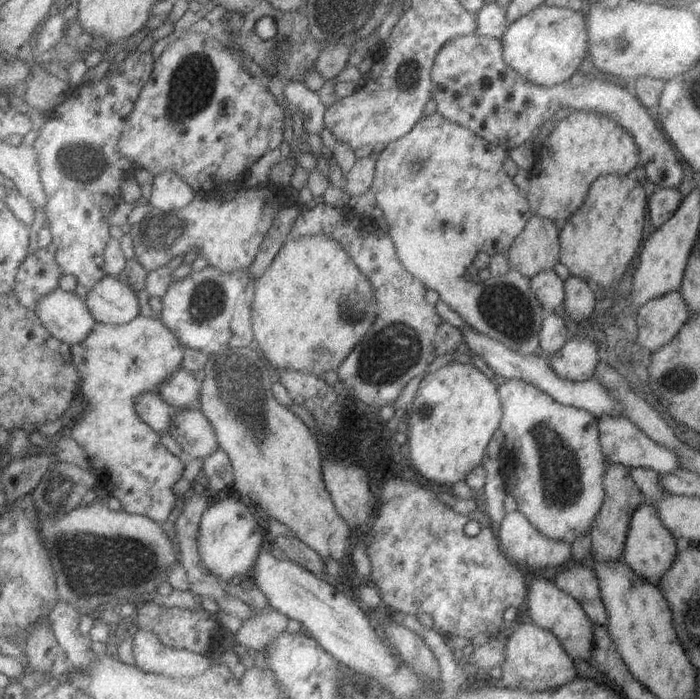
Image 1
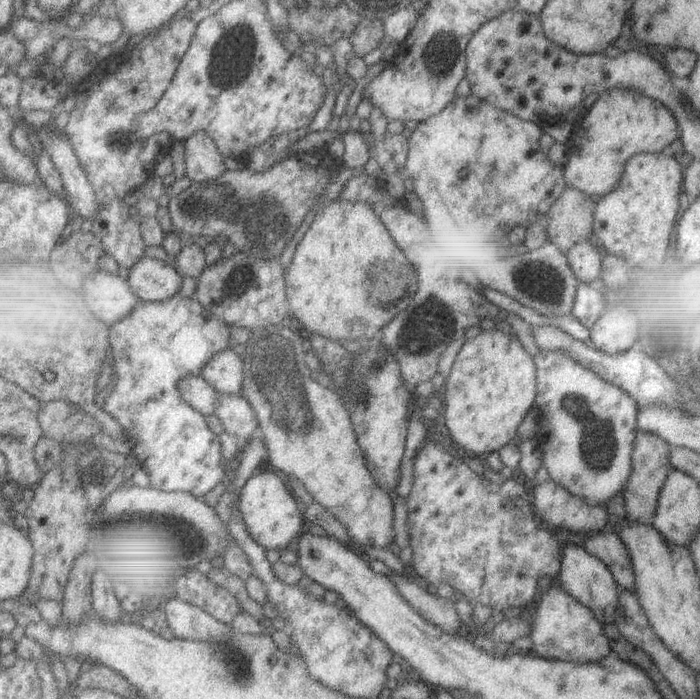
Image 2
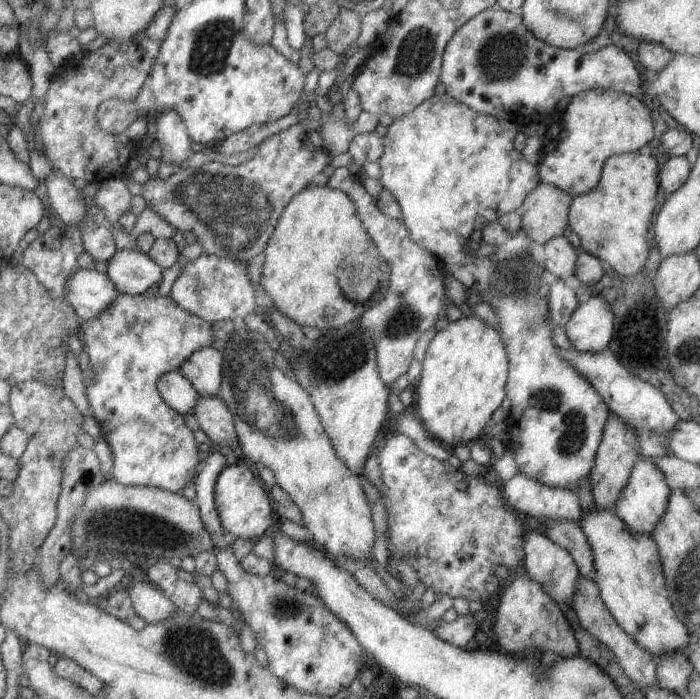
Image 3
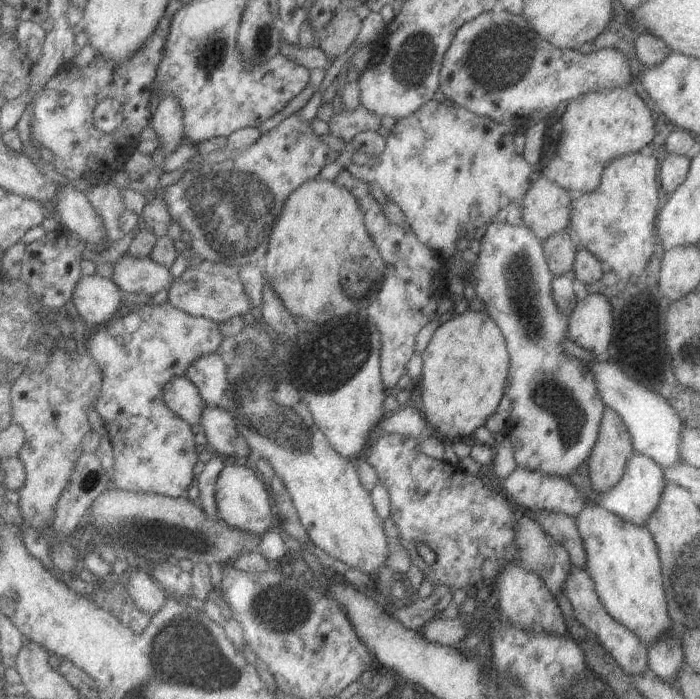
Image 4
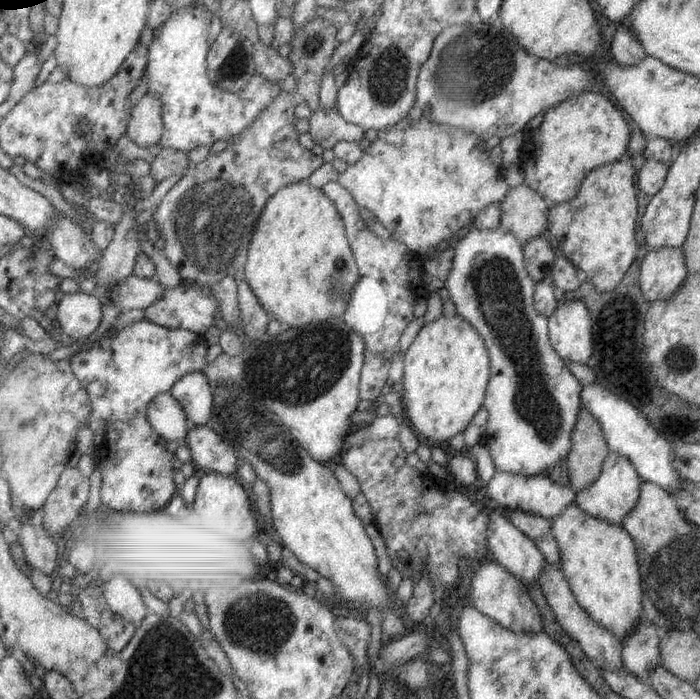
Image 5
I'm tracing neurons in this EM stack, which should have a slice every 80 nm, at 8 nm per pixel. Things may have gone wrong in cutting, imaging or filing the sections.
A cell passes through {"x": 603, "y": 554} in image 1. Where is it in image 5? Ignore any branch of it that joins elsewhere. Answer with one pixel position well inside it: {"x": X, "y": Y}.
{"x": 588, "y": 450}

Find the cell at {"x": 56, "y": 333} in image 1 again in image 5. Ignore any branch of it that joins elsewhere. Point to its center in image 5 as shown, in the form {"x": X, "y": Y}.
{"x": 78, "y": 314}

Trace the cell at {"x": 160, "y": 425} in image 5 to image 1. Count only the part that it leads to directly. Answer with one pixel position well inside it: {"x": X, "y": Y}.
{"x": 150, "y": 409}

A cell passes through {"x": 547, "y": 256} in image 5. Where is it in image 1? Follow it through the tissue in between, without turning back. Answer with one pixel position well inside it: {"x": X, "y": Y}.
{"x": 548, "y": 288}

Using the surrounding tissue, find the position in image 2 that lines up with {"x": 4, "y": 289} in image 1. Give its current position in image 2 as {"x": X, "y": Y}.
{"x": 39, "y": 264}

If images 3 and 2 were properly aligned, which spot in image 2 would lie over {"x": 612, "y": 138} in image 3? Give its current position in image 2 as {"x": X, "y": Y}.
{"x": 636, "y": 140}

